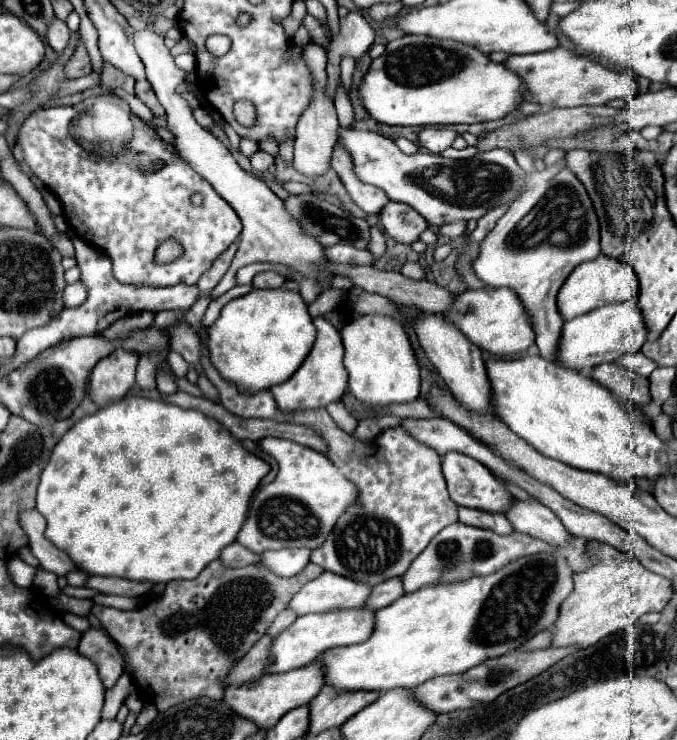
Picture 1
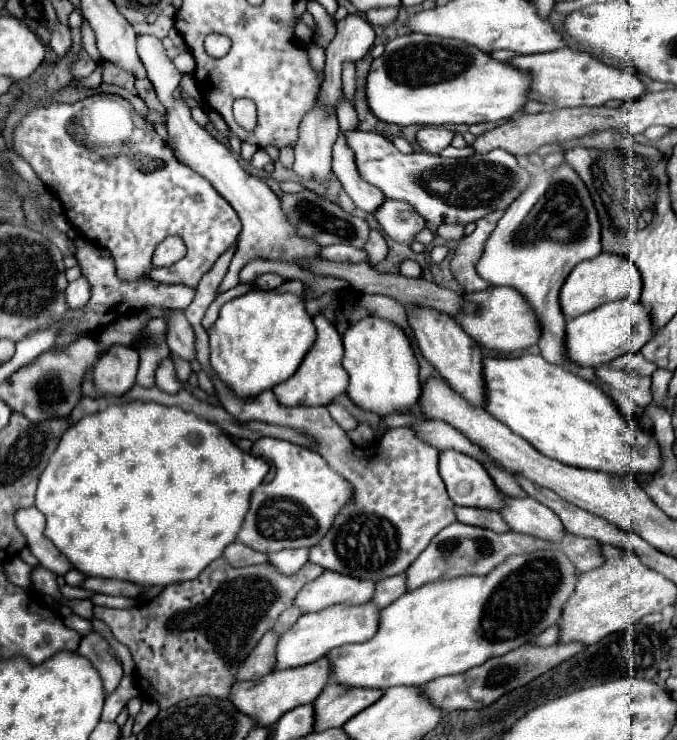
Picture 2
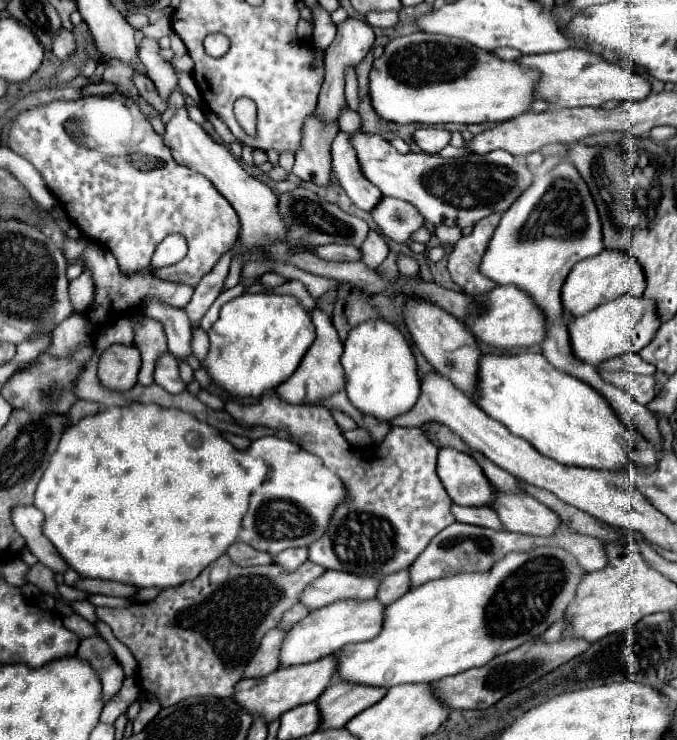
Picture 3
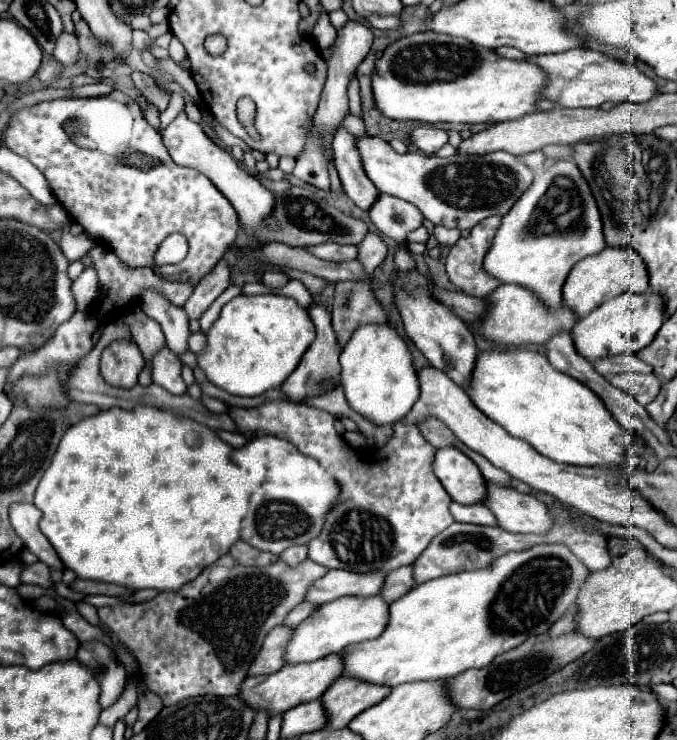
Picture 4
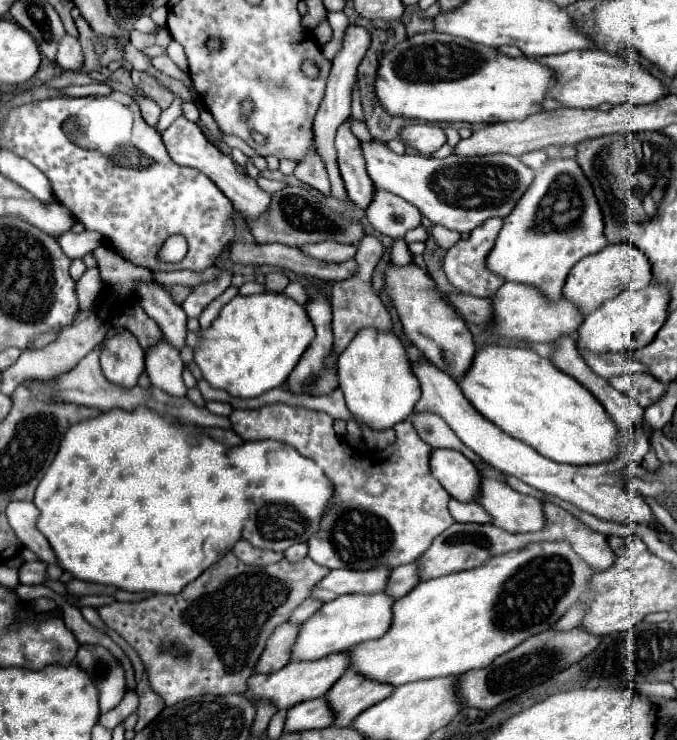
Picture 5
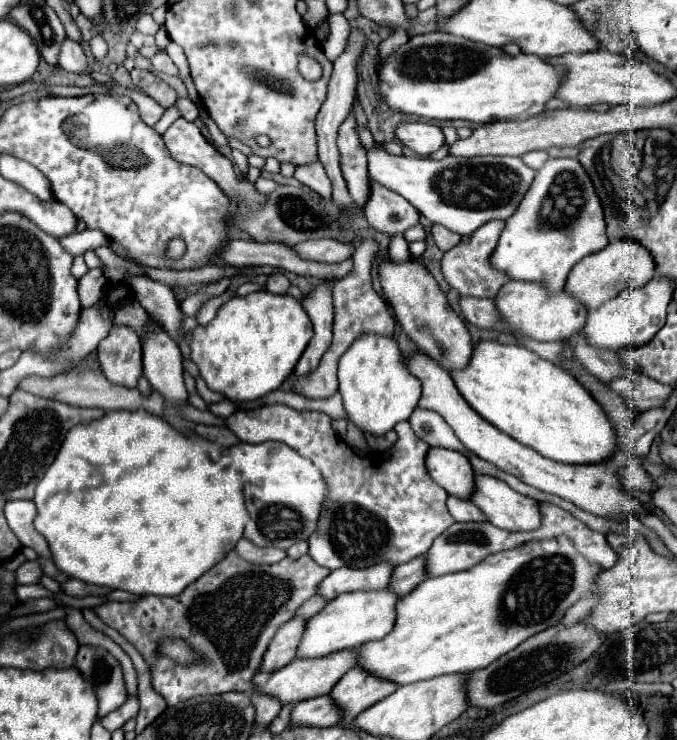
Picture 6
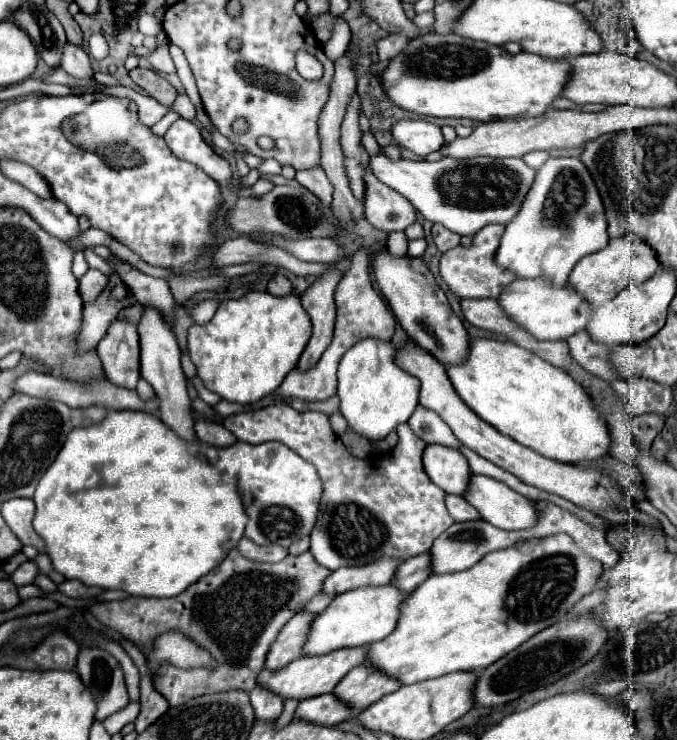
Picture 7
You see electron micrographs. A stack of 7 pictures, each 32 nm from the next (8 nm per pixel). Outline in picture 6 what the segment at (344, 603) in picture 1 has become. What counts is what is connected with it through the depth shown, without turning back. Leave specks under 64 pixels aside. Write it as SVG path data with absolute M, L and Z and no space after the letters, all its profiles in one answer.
M376 564L372 568L356 570L356 568L338 568L332 570L318 588L318 596L324 596L324 600L332 600L346 592L370 592L386 588L390 582L394 566L392 564Z

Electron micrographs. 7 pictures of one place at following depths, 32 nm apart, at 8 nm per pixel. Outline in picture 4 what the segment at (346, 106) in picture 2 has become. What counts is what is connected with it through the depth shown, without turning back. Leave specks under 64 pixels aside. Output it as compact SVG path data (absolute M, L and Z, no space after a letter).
M354 114L346 116L346 118L342 120L342 128L346 128L346 130L348 130L350 134L354 134L354 136L366 136L364 122L362 122L360 116L354 116Z

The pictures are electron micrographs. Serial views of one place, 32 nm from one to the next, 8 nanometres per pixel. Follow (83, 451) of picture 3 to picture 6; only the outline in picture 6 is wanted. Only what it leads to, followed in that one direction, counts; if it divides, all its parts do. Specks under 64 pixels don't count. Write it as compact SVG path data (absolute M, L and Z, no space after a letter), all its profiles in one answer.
M138 408L134 412L128 412L128 410L106 412L100 420L92 420L92 424L78 424L76 428L68 430L68 436L64 438L64 444L60 446L60 452L56 454L54 464L48 468L48 472L44 474L44 478L36 488L34 504L38 508L38 516L34 520L34 526L48 540L48 546L54 556L54 564L72 578L84 580L88 584L126 590L132 594L176 596L226 556L226 544L228 544L228 552L236 546L236 542L242 538L242 526L246 526L248 522L248 508L244 500L244 478L240 472L228 470L220 464L222 452L224 448L220 444L202 438L194 430L190 434L176 432L176 428L168 424L168 420L156 414L150 414L144 408Z

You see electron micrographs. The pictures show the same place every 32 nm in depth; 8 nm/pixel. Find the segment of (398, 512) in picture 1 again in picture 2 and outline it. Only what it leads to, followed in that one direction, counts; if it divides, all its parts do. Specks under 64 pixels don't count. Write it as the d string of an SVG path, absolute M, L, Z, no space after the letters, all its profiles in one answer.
M236 244L230 246L214 266L202 276L198 282L194 302L184 310L188 322L192 325L196 336L197 360L202 369L210 376L220 404L238 420L262 420L280 426L292 426L304 430L312 438L318 440L320 448L316 450L326 458L326 462L336 468L352 486L354 500L344 506L344 510L336 516L330 532L324 540L310 550L310 562L322 566L324 570L340 572L346 576L356 576L358 580L380 582L388 576L404 574L408 566L418 558L418 554L430 544L430 540L448 524L456 522L454 502L450 500L444 480L438 472L438 450L422 440L416 440L410 428L390 428L384 432L380 440L370 446L354 444L344 430L336 426L332 416L324 406L318 408L282 408L276 396L266 390L256 398L240 398L228 388L228 384L220 382L212 372L209 363L209 337L201 322L206 308L216 298L216 288L220 286L230 260L236 252Z

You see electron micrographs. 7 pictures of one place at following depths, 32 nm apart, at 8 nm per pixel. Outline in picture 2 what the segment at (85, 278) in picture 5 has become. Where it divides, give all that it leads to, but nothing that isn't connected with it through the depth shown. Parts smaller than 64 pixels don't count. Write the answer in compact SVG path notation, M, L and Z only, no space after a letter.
M78 278L68 284L66 300L68 300L70 308L82 308L88 302L88 298L90 298L90 288L84 278Z

